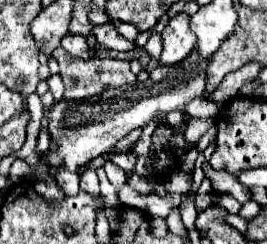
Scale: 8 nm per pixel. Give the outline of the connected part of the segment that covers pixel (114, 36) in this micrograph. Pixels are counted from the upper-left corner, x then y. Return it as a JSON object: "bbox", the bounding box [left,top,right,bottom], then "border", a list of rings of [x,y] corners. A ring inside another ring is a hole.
{"bbox":[93,23,135,51],"border":[[[109,23],[97,25],[97,27],[93,29],[93,37],[97,39],[97,43],[99,43],[101,47],[109,47],[109,49],[117,49],[117,51],[135,49],[135,45],[129,43],[123,35],[119,35],[119,31],[115,29],[115,25],[109,25]]]}

